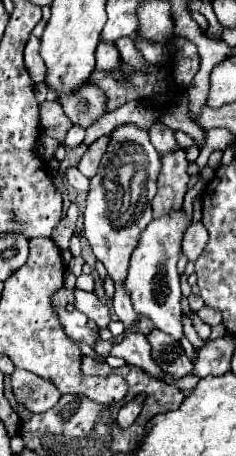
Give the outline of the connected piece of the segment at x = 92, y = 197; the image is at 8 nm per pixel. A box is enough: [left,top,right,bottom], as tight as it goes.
[84,124,160,330]

